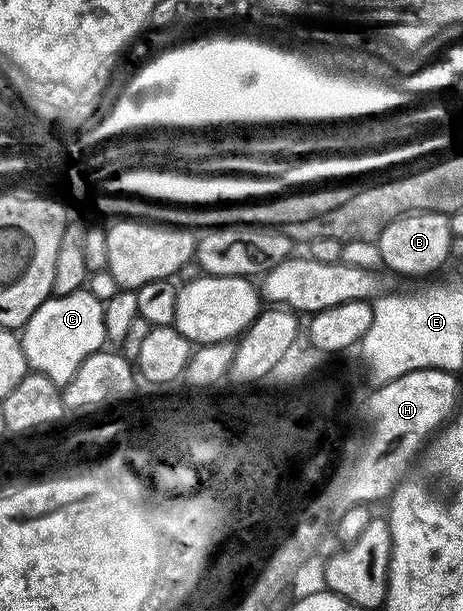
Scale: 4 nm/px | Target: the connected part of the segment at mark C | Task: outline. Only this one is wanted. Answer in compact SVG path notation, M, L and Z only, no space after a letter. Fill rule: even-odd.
M79 289L66 296L53 294L40 308L29 314L18 335L20 350L29 368L37 375L45 375L51 383L70 382L78 365L105 346L104 303L87 289Z

